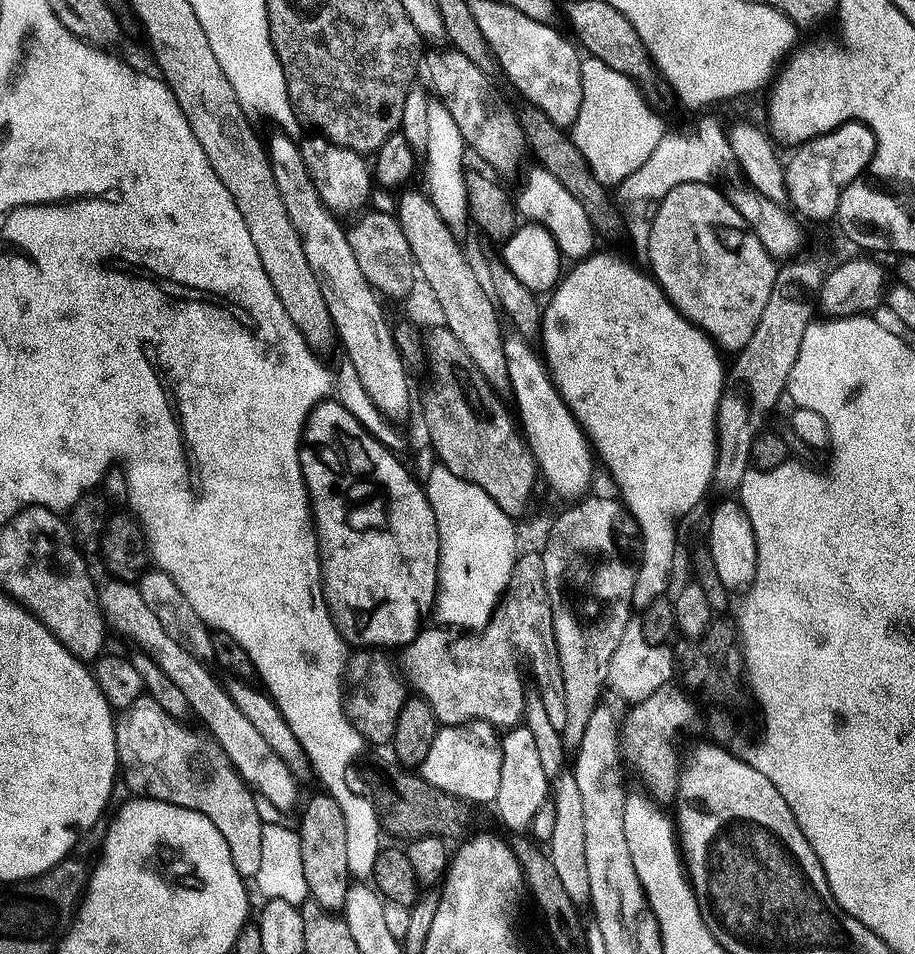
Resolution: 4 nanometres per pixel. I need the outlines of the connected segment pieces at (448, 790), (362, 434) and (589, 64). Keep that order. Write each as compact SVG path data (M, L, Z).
M466 724L462 728L441 727L434 738L434 746L430 746L430 755L426 762L419 768L419 775L430 786L437 787L448 795L456 796L459 800L467 801L472 806L478 804L495 805L502 789L503 746L502 736L491 724Z
M325 402L312 411L308 426L304 430L304 438L300 446L300 465L304 481L308 487L308 498L312 502L312 514L316 525L316 535L320 542L320 559L324 566L324 591L328 598L328 606L335 613L337 628L344 633L344 639L349 645L357 644L360 648L376 648L372 650L388 650L384 648L403 649L413 644L425 627L424 615L435 609L438 604L438 589L440 587L440 531L428 493L415 480L417 477L396 457L393 449L386 447L372 433L361 426L360 419L350 409L339 402Z
M597 58L585 59L582 73L584 101L570 135L576 139L575 151L585 156L594 178L612 190L646 166L666 135L664 120L644 101L633 77L616 73Z

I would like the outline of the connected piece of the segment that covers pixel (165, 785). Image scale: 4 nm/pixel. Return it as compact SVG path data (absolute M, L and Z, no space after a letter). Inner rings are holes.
M142 698L133 708L121 711L116 721L116 745L123 783L124 780L128 783L133 797L166 802L210 818L210 822L214 822L214 826L221 831L226 846L230 847L239 876L248 882L255 881L261 869L265 827L262 818L258 816L257 795L237 774L235 766L230 763L219 744L208 738L203 740L198 733L191 732L184 724L187 723L183 719L164 712L162 706L158 706L158 702L151 698Z

